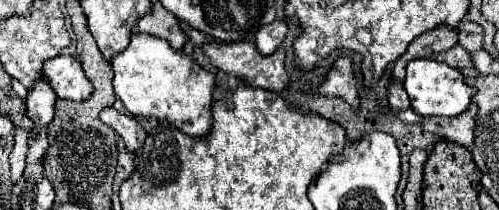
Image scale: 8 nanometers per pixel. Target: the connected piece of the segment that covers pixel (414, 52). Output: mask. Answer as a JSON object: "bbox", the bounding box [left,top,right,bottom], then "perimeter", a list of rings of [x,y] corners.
{"bbox":[393,24,459,80],"perimeter":[[[439,24],[435,30],[425,32],[419,38],[415,38],[409,44],[407,52],[395,62],[393,78],[399,78],[399,80],[405,78],[405,66],[407,66],[409,60],[415,60],[415,58],[431,58],[431,54],[445,52],[451,46],[455,46],[457,44],[457,34],[459,34],[457,28],[451,28],[447,24]]]}

